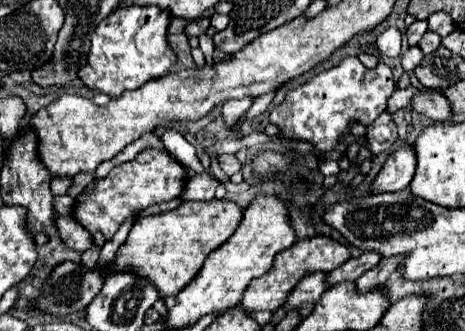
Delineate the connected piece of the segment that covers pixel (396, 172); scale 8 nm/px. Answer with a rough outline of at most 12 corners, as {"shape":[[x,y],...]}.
{"shape":[[412,143],[394,151],[374,181],[374,193],[406,189],[414,177]]}

